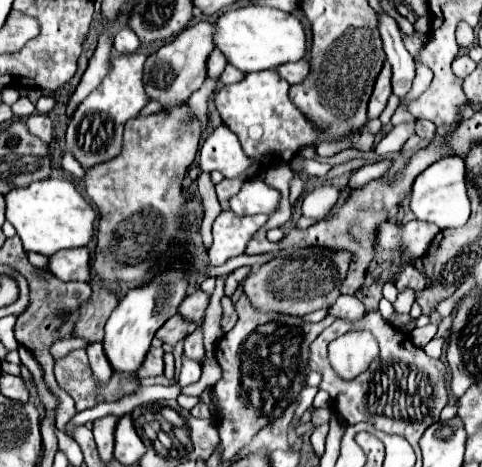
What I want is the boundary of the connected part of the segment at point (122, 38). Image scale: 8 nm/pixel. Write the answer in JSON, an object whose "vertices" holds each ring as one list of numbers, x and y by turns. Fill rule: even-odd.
{"vertices":[[125,27,125,29,121,29,117,35,115,35,115,49,117,49,117,53,123,53,123,55,127,55,127,53,135,53,137,49,139,49,139,45,141,45,141,41,139,41,139,37,129,29,129,27]]}

